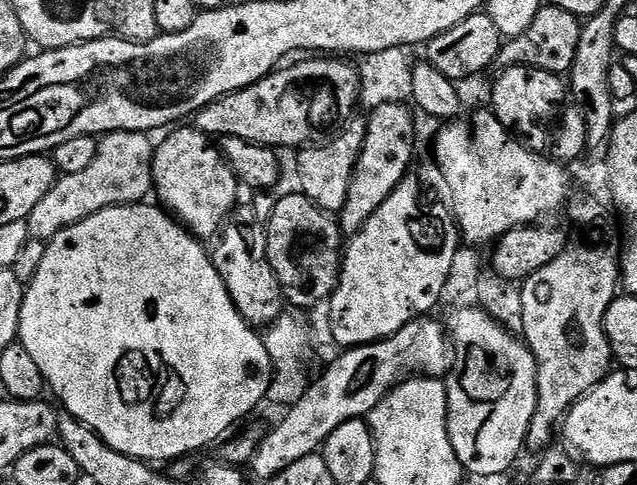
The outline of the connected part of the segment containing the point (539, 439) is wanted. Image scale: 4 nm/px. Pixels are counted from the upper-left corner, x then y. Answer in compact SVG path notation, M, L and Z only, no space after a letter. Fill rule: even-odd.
M568 245L559 253L552 266L533 272L522 283L521 301L524 312L524 332L522 341L526 342L535 357L537 364L537 412L533 412L533 424L527 434L527 446L542 452L552 445L551 437L556 437L557 427L567 417L567 413L584 398L594 386L606 378L613 366L611 345L603 327L605 312L609 304L617 296L617 287L621 282L621 274L617 262L603 246L571 246ZM576 262L579 266L591 266L599 262L600 270L571 270Z

